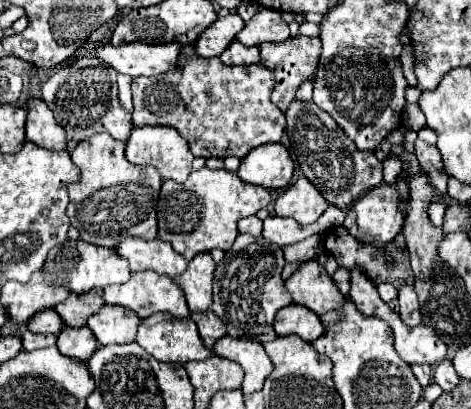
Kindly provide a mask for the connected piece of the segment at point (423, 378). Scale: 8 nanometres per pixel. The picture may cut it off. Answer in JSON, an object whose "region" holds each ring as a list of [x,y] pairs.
{"region":[[[422,364],[422,366],[412,366],[412,370],[414,370],[414,376],[418,378],[418,382],[426,388],[430,384],[430,378],[432,378],[432,368]]]}

